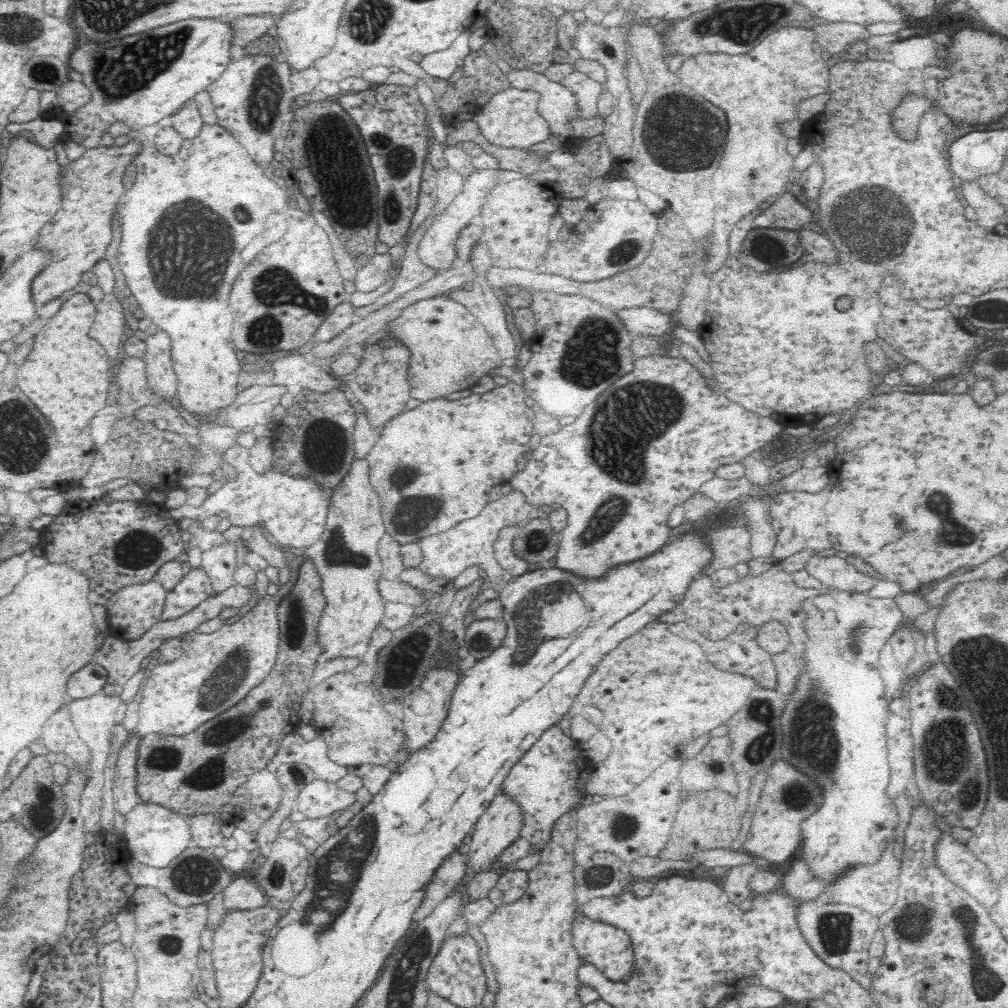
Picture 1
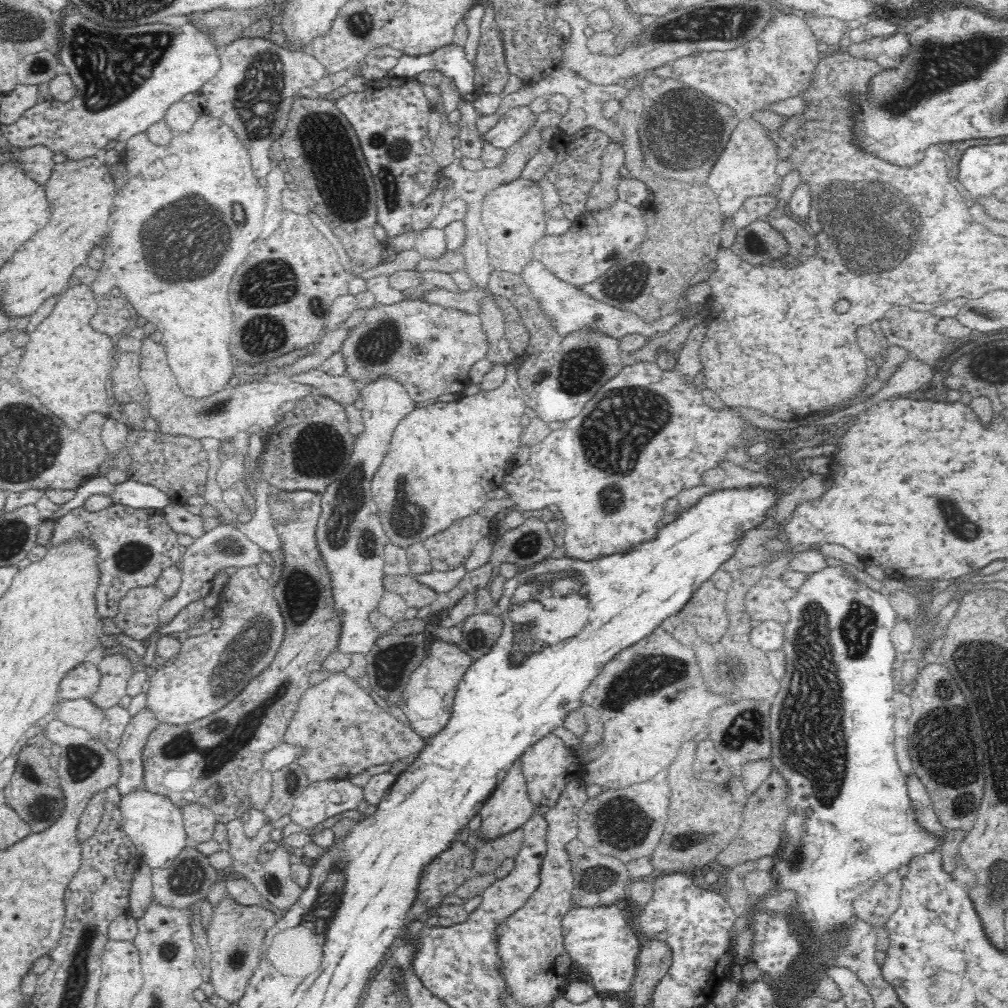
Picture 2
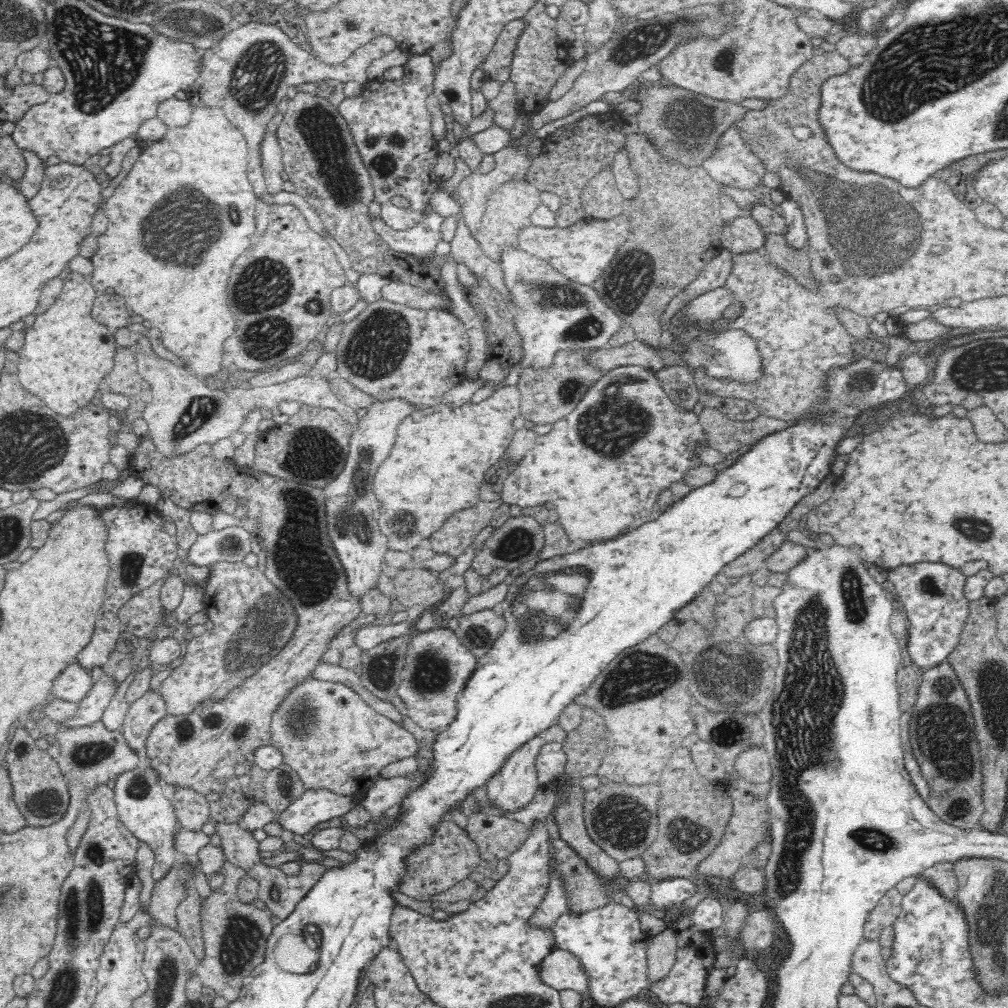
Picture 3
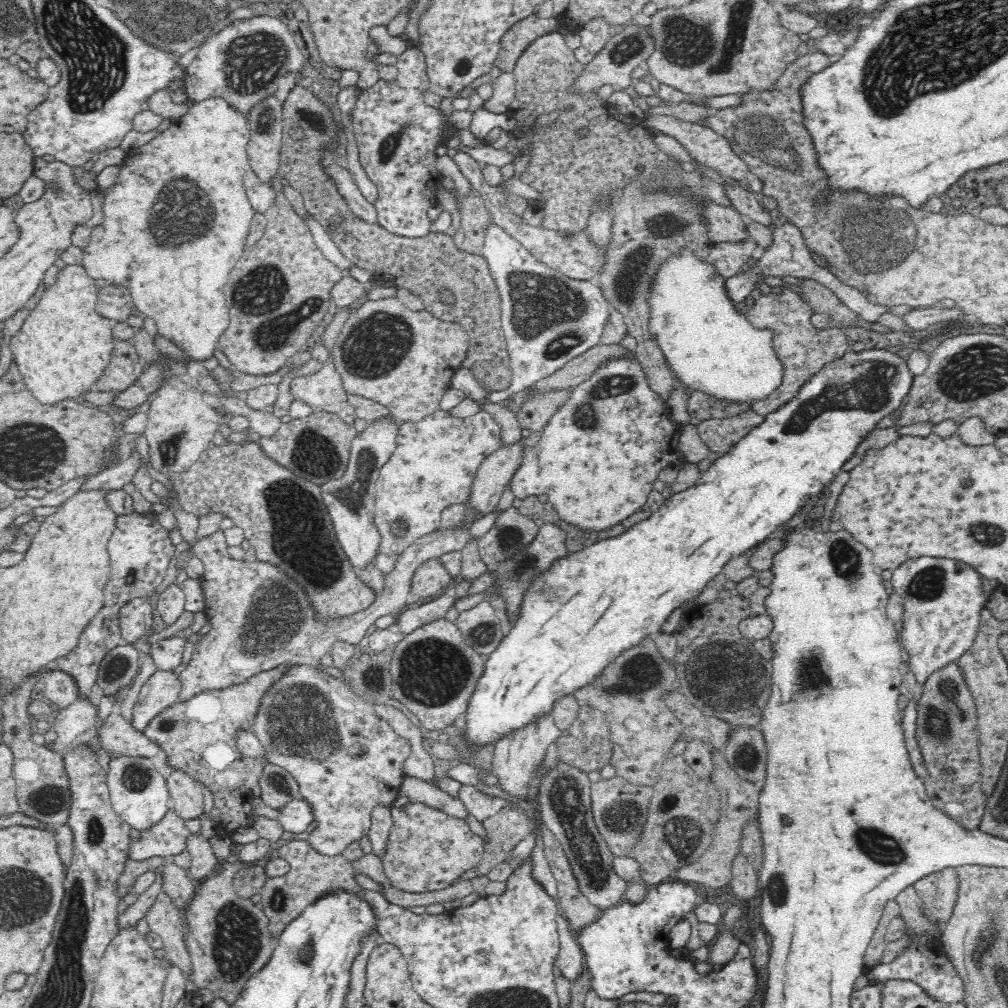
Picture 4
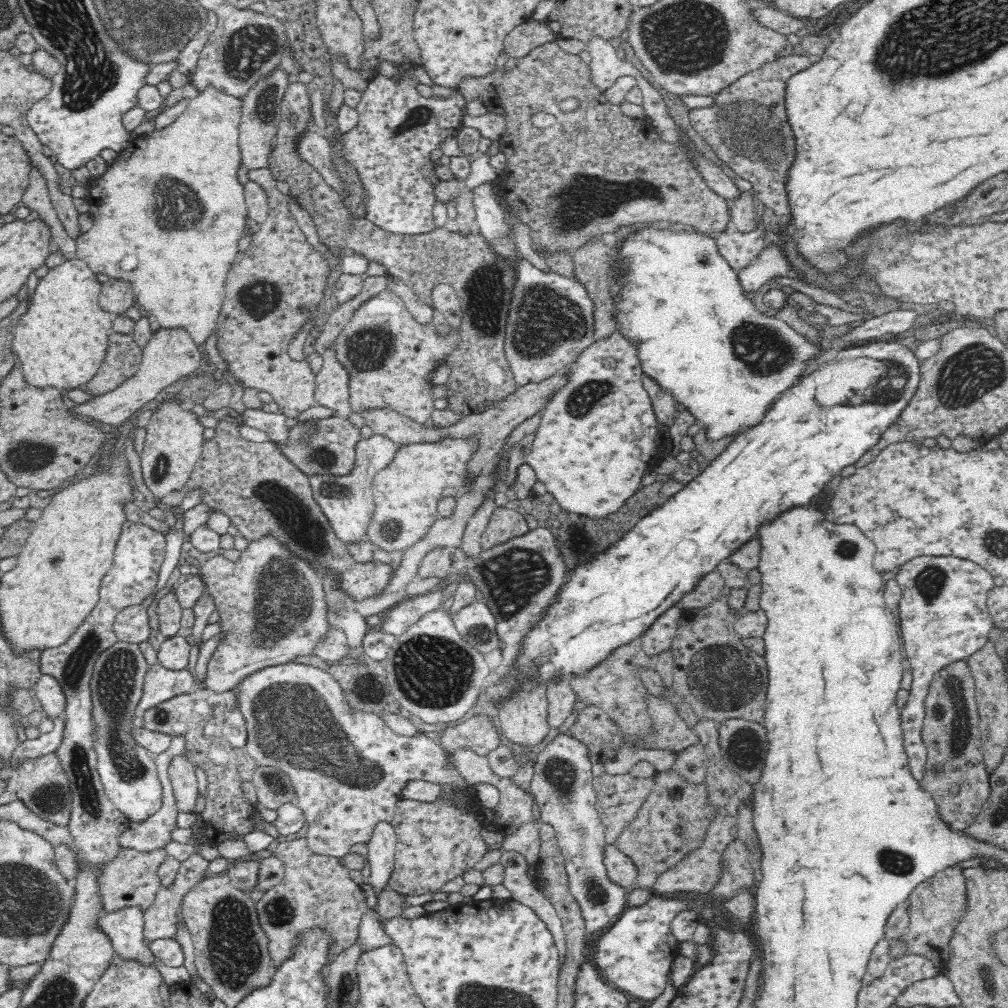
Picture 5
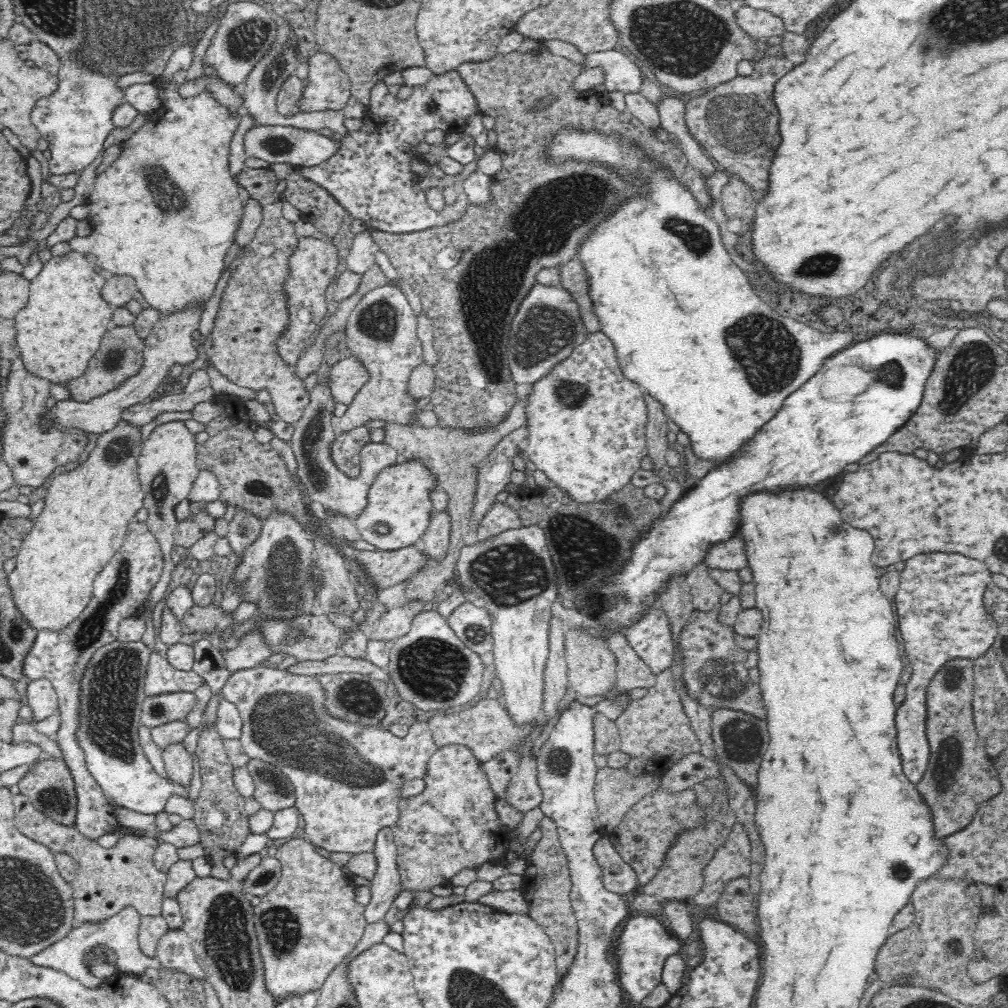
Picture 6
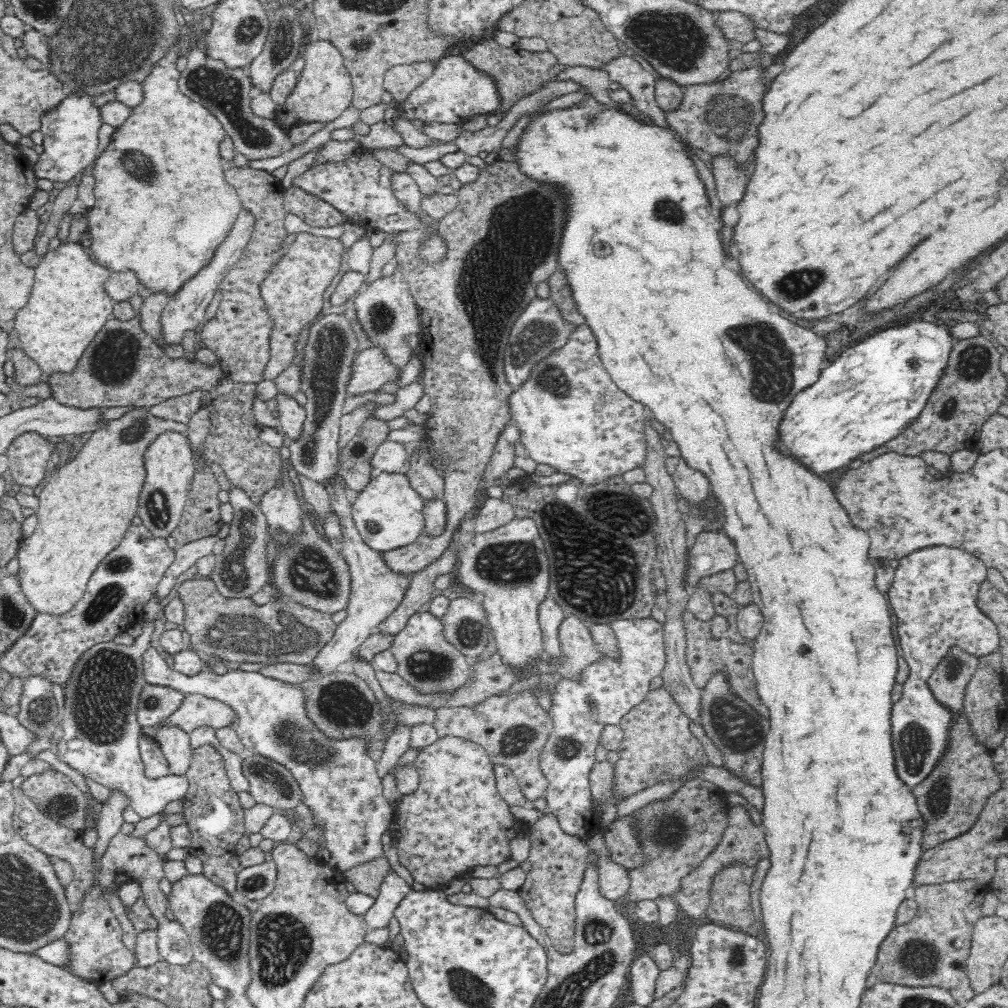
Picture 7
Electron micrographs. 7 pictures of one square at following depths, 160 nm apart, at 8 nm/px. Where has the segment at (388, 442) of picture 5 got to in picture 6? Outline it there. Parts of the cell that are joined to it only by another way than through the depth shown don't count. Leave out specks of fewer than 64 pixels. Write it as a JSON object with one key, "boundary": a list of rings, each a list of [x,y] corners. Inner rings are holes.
{"boundary":[[[323,381],[316,384],[311,390],[311,400],[304,410],[302,418],[293,425],[294,435],[289,446],[296,455],[296,477],[307,491],[310,502],[322,504],[327,516],[342,516],[354,521],[368,507],[369,487],[372,486],[376,475],[383,468],[394,465],[402,457],[395,448],[385,442],[370,442],[370,444],[366,444],[361,448],[359,475],[349,477],[347,474],[340,472],[329,457],[329,447],[336,438],[331,425],[334,406],[327,382]]]}

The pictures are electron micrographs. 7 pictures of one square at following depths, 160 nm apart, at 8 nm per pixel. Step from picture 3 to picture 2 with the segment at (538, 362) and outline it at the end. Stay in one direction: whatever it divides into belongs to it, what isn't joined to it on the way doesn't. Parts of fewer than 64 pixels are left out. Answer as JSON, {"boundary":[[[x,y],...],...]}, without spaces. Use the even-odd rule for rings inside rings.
{"boundary":[[[540,261],[528,263],[520,275],[527,284],[529,291],[532,292],[532,295],[536,295],[543,300],[544,312],[552,316],[560,332],[564,333],[564,335],[584,325],[588,325],[619,339],[632,334],[653,339],[663,336],[669,328],[671,329],[687,315],[687,306],[681,305],[677,315],[660,317],[649,321],[632,310],[619,309],[611,304],[586,296],[576,285],[555,278]]]}

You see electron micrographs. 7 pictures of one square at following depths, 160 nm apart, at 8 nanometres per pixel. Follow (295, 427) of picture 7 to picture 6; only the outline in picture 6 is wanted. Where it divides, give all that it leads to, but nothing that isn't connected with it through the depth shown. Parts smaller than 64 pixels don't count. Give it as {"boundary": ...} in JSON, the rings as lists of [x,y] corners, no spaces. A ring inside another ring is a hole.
{"boundary":[[[244,167],[236,182],[262,205],[263,222],[253,236],[250,251],[240,256],[221,295],[215,326],[210,335],[201,339],[209,361],[222,377],[233,385],[258,393],[268,390],[281,420],[291,425],[302,418],[311,400],[311,392],[304,388],[304,379],[297,374],[297,366],[288,364],[280,356],[278,340],[290,326],[287,280],[291,275],[290,257],[298,248],[299,236],[282,214],[285,199],[276,191],[279,179],[269,168]],[[270,244],[270,256],[258,255],[258,246]]]}

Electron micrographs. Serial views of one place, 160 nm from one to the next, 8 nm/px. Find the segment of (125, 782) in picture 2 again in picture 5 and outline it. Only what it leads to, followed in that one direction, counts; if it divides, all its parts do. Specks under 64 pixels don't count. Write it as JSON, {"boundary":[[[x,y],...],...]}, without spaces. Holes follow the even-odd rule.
{"boundary":[[[158,663],[146,671],[141,689],[142,694],[137,704],[139,714],[172,700],[174,696],[197,690],[192,672],[188,669],[170,670]]]}

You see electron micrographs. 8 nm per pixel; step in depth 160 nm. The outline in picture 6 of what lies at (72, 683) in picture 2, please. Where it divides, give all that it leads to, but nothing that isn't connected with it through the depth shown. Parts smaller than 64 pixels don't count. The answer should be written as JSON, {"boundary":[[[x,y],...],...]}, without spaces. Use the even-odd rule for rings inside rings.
{"boundary":[[[48,679],[30,680],[26,688],[26,698],[32,710],[33,721],[42,720],[59,711],[57,692]]]}

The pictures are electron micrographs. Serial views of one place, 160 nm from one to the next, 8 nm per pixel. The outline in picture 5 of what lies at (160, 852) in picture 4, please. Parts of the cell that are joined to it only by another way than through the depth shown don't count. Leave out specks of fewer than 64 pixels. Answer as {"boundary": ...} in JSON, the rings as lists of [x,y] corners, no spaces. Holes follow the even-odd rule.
{"boundary":[[[178,736],[178,738],[173,738],[171,740],[168,750],[154,756],[156,763],[156,771],[158,772],[158,779],[161,780],[161,785],[163,788],[163,803],[158,812],[154,816],[148,817],[144,822],[141,823],[130,823],[128,830],[124,830],[124,834],[120,836],[120,845],[126,849],[132,849],[136,853],[150,853],[153,851],[160,851],[166,848],[170,842],[173,840],[174,830],[176,828],[188,829],[191,825],[198,823],[198,815],[190,812],[180,812],[177,809],[175,803],[175,796],[173,793],[173,786],[168,776],[169,764],[172,761],[172,758],[176,758],[182,754],[182,751],[185,749],[185,741],[183,738]]]}

